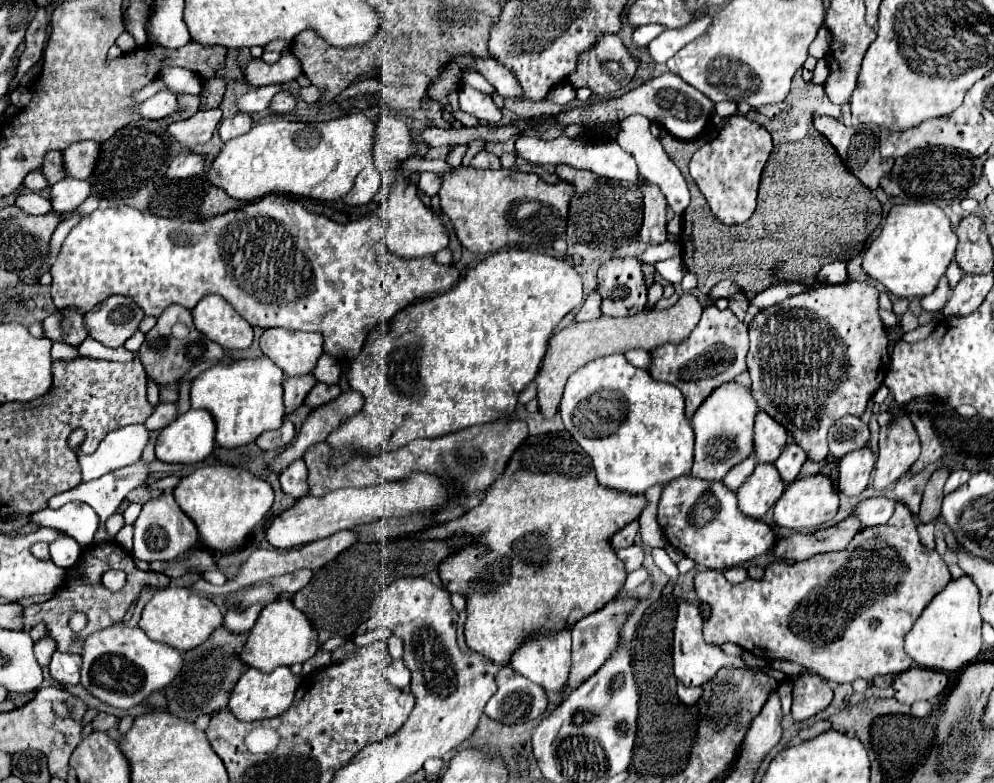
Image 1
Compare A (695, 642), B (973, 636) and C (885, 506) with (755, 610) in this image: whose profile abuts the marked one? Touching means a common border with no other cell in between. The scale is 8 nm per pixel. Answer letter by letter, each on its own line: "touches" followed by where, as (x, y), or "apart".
A: touches (704, 639)
B: touches (917, 618)
C: touches (892, 515)

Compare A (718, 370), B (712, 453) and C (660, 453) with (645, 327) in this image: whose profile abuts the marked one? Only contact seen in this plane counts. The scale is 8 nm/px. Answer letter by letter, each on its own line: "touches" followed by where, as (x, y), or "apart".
A: touches (682, 339)
B: apart
C: touches (580, 367)

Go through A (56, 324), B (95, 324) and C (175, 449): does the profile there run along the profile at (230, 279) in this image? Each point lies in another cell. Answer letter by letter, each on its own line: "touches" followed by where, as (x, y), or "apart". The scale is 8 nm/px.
A: touches (71, 306)
B: touches (123, 295)
C: apart

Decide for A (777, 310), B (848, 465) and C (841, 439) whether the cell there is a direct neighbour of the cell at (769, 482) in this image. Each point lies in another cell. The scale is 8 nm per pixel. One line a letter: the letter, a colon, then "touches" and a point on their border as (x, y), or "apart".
A: apart
B: apart
C: apart

